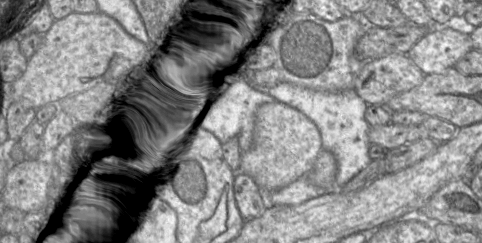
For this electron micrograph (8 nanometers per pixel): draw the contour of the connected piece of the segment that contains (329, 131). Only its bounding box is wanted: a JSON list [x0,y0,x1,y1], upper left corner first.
[268,82,371,189]

